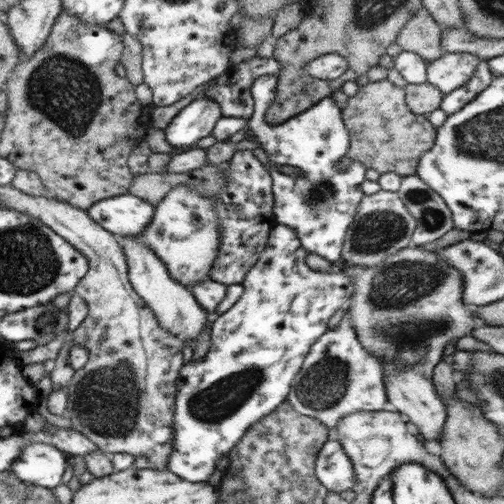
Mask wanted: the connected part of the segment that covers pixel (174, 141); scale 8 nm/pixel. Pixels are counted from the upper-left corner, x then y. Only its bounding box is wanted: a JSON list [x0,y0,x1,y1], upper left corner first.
[164,97,222,151]

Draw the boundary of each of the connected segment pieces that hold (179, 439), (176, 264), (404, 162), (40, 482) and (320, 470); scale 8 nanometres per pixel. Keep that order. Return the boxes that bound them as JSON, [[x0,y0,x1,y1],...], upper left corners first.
[[169,225,354,482],[139,185,223,288],[341,79,437,178],[9,443,68,489],[314,440,356,494]]

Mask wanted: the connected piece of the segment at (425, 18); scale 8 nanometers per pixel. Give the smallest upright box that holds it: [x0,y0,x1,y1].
[396,6,443,63]

